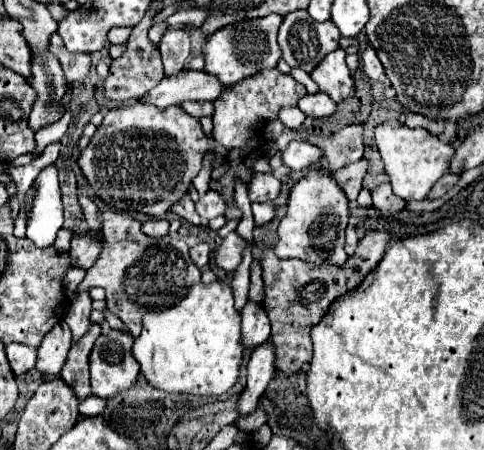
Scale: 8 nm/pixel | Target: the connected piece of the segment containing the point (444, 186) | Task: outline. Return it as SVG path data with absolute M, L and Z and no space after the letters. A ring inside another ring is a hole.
M448 171L448 173L444 173L438 181L436 181L436 185L432 187L432 191L430 191L430 195L428 195L428 199L436 199L436 197L442 197L442 195L446 195L456 183L460 181L460 173L452 173L452 171Z

